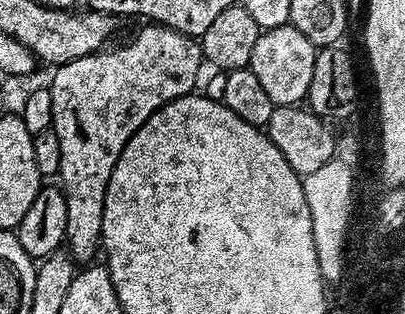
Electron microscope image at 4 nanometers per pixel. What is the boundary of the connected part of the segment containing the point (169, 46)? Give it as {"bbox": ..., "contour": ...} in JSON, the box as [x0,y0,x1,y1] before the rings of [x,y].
{"bbox":[50,23,202,258],"contour":[[[148,23],[144,30],[129,43],[125,49],[112,53],[97,71],[100,81],[80,81],[80,61],[70,61],[55,70],[50,90],[52,92],[51,128],[60,141],[59,184],[64,196],[68,198],[67,244],[73,258],[92,257],[98,253],[101,244],[100,224],[104,214],[104,192],[110,183],[110,175],[122,155],[128,140],[162,106],[176,97],[187,97],[193,92],[192,84],[196,81],[196,72],[202,66],[202,49],[193,38],[170,29],[159,23]]]}

